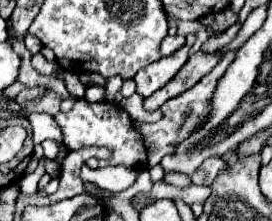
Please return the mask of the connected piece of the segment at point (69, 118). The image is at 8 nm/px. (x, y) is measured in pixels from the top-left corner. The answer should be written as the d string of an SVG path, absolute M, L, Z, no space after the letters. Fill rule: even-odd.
M227 51L225 57L213 67L211 73L207 73L197 85L183 91L181 95L165 101L161 105L163 117L155 123L140 123L132 121L131 115L109 101L101 103L89 103L87 99L77 99L75 107L69 113L57 113L55 121L61 125L65 145L71 149L83 149L89 145L101 145L113 149L113 157L106 160L90 159L87 165L91 169L106 167L107 165L127 165L127 167L139 167L139 163L146 157L146 168L149 169L161 162L165 155L175 153L175 147L199 125L207 113L207 101L217 85L217 79L225 73L229 63L233 61L235 51Z

